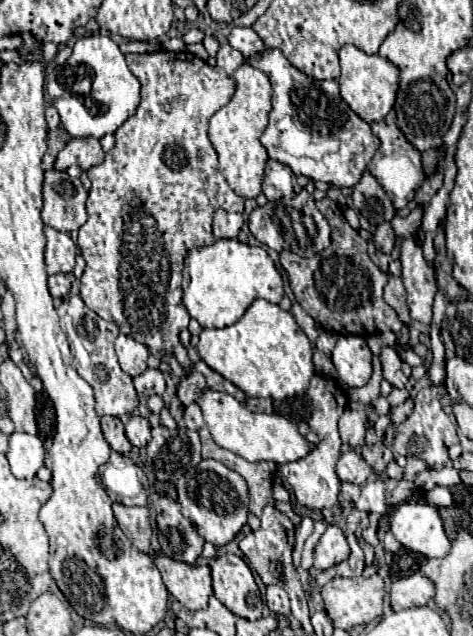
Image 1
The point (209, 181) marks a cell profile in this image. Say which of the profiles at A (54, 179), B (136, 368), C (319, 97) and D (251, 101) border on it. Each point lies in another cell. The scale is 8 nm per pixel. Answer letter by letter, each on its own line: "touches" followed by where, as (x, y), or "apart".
A: touches (86, 212)
B: touches (136, 340)
C: touches (236, 51)
D: touches (212, 142)

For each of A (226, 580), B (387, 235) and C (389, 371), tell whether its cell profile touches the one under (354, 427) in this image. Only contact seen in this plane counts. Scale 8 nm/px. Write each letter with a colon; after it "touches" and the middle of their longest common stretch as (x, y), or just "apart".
A: apart
B: apart
C: apart

